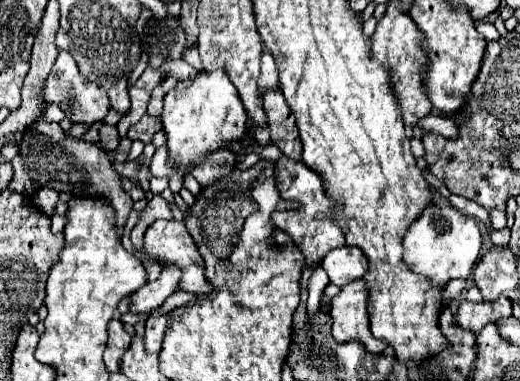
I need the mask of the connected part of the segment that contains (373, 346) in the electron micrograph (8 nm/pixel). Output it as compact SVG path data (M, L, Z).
M364 279L348 283L342 287L340 295L332 299L332 335L338 343L360 341L370 353L382 353L388 343L378 341L370 333L370 313L368 313L368 287Z

